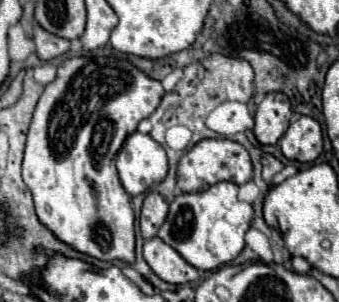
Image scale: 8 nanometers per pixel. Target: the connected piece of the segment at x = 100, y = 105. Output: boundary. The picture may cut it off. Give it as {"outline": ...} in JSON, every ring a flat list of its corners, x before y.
{"outline":[[79,56,67,58,57,68,55,82,51,82,43,90,43,96,37,102,23,158,23,180,33,194,37,218,55,234,57,240,65,242,81,254,93,256,103,262,135,262,133,208,129,204,129,194,119,182,115,154,123,146,125,138,137,130,137,124,155,112,161,98,161,82,147,78,127,60,109,56]]}

